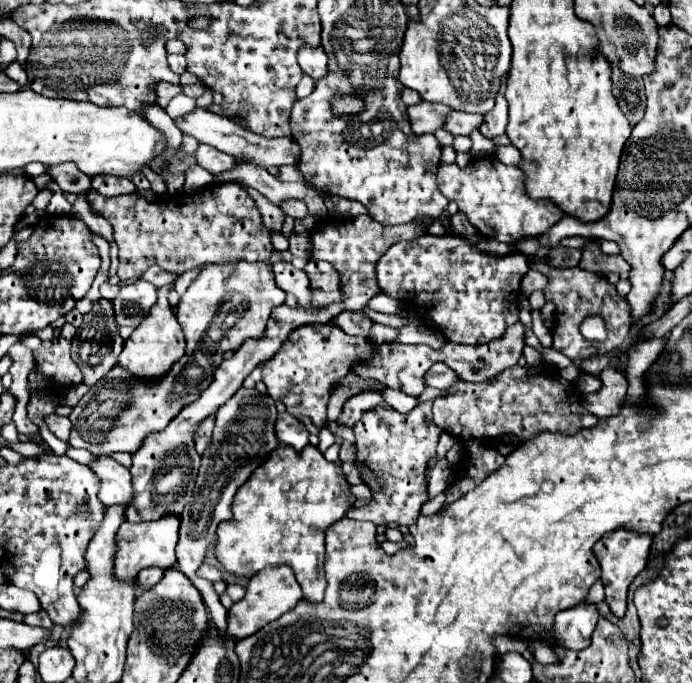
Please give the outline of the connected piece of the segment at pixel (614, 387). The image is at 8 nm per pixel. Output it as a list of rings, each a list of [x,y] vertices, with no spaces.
[[[608,366],[606,370],[602,370],[600,380],[602,380],[602,388],[598,392],[588,394],[584,398],[584,406],[594,416],[608,418],[608,416],[614,416],[616,412],[620,412],[628,384],[626,384],[624,374],[614,366]]]

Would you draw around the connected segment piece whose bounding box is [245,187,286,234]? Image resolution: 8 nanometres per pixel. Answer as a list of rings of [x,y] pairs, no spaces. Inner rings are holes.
[[[245,187],[246,192],[256,200],[256,206],[260,210],[260,216],[264,220],[264,226],[270,230],[270,232],[278,232],[282,234],[282,224],[284,224],[284,218],[286,214],[282,212],[282,208],[270,204],[268,200],[264,200],[264,196],[260,196],[258,192],[254,192],[254,188]]]

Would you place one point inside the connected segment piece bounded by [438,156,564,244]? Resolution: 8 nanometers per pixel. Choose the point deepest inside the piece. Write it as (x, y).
(493, 196)

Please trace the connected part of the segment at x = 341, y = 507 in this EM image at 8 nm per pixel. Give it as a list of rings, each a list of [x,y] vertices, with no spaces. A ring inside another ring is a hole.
[[[308,444],[300,452],[296,452],[292,446],[278,446],[236,492],[232,520],[218,526],[216,558],[228,572],[234,572],[238,576],[252,576],[266,566],[290,564],[298,584],[302,586],[304,598],[310,602],[322,602],[326,590],[326,586],[322,586],[320,582],[324,564],[324,532],[330,524],[342,520],[354,502],[356,496],[350,492],[350,484],[344,478],[342,466],[328,462],[316,446]]]

